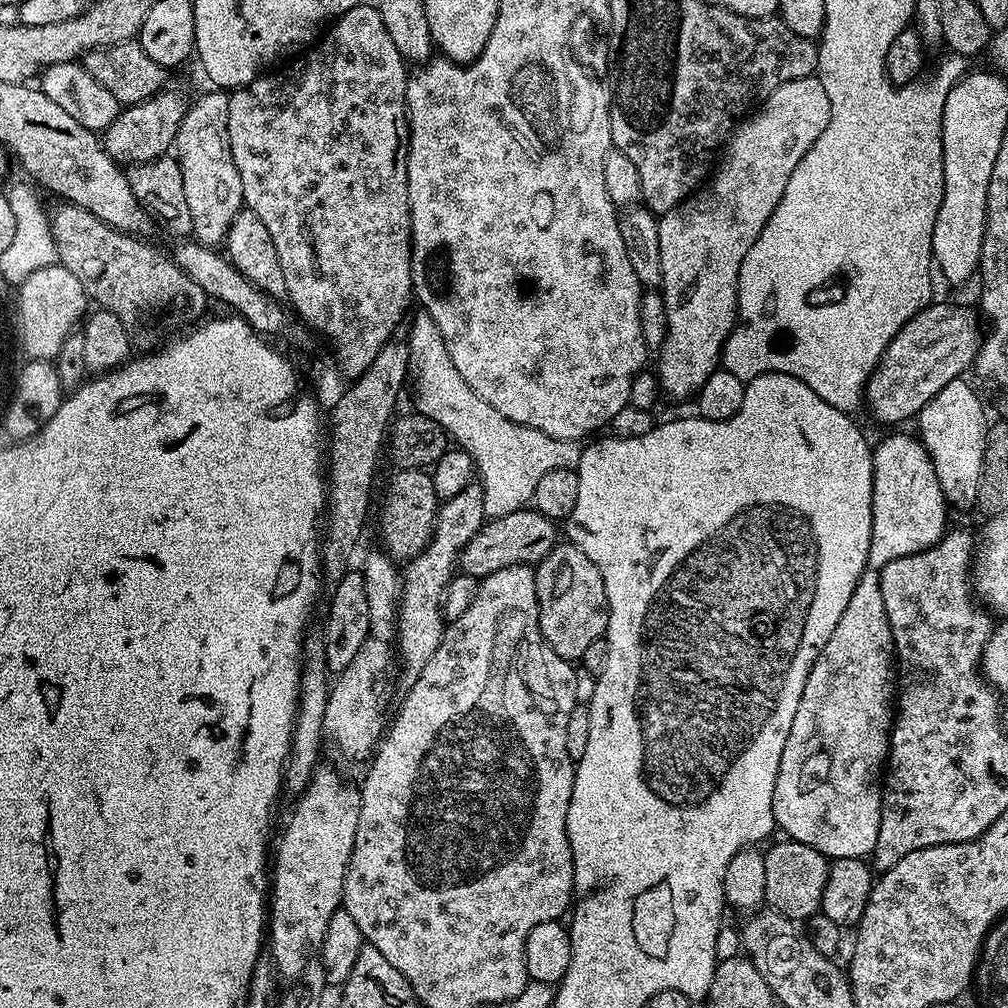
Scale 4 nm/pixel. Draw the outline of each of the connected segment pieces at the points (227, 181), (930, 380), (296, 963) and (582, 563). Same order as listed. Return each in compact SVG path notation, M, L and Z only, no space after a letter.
M211 90L193 99L178 126L174 145L176 161L182 170L182 186L186 190L186 206L190 210L192 236L205 248L223 245L234 218L245 207L242 178L234 166L228 137L228 97L224 90Z
M933 302L898 330L864 386L866 408L878 423L911 421L944 386L973 367L982 339L982 320L972 308Z
M317 767L312 773L312 781L295 801L296 809L280 836L280 845L277 848L275 845L274 863L270 868L270 911L266 916L266 934L270 939L272 961L276 964L277 973L288 982L295 981L303 972L309 962L308 948L319 949L326 926L330 926L330 918L334 918L336 911L342 907L346 870L354 850L354 838L358 834L359 787L355 783L347 784L334 769L324 767Z
M571 542L557 543L545 560L535 565L536 597L544 641L563 660L579 661L586 649L608 631L606 586L598 566Z

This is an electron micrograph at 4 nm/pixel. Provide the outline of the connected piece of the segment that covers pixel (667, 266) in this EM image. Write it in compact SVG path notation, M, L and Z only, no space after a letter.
M811 75L778 86L778 90L768 96L759 110L753 111L736 125L722 149L722 159L707 183L659 217L662 295L668 329L664 344L658 349L658 377L659 387L665 397L673 396L676 400L695 397L706 378L717 371L722 360L724 342L738 323L736 303L742 258L750 246L758 242L762 226L766 226L770 214L774 214L774 206L782 202L782 194L786 190L786 182L790 182L790 174L794 174L794 166L798 166L806 150L816 144L818 134L826 130L826 122L830 122L830 98L826 98L826 90L819 78Z

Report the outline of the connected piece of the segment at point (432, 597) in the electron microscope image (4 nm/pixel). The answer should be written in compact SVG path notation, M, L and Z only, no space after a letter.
M473 482L441 503L440 509L436 511L436 525L430 542L413 560L403 565L394 645L398 653L398 680L400 676L401 689L412 688L414 682L418 682L418 674L426 670L426 662L434 658L434 650L438 650L446 627L442 607L444 591L457 571L460 551L485 523L483 490L479 483Z

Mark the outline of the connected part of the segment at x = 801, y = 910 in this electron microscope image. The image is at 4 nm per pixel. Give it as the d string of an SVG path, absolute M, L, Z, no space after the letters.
M784 838L781 841L781 844L776 844L772 849L767 849L764 852L764 861L766 862L766 894L764 899L767 907L774 909L775 912L789 916L791 920L804 922L807 921L809 916L817 915L820 912L822 890L826 890L830 860L829 857L824 856L818 850L814 850L797 840Z

